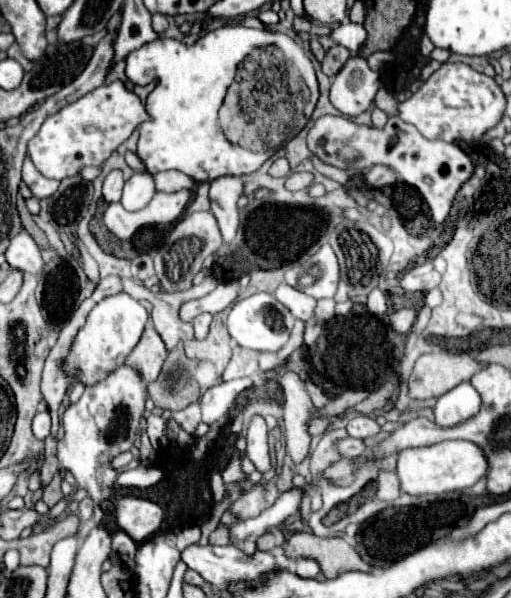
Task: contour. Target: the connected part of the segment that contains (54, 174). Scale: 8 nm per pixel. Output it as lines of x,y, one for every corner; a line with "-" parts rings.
116,79
50,115
28,141
28,157
44,177
62,181
78,175
84,167
100,167
144,119
148,113
140,97

